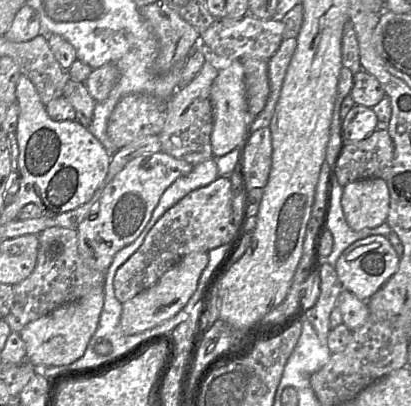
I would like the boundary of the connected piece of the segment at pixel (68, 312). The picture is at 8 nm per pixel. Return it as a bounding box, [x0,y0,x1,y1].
[19,287,104,368]

